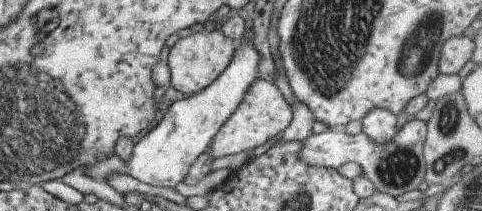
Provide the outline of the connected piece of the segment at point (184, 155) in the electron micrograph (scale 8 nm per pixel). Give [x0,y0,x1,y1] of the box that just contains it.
[83,42,259,188]

